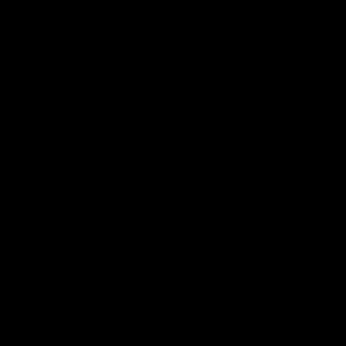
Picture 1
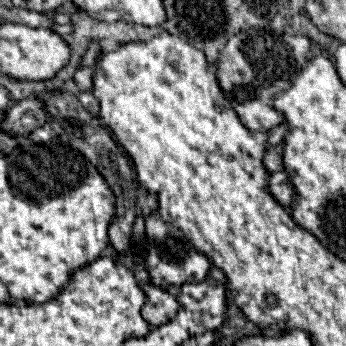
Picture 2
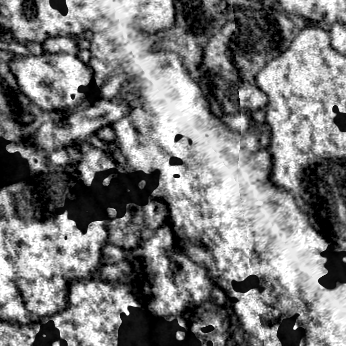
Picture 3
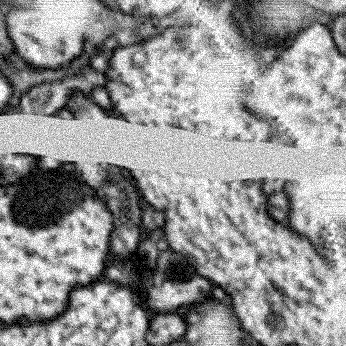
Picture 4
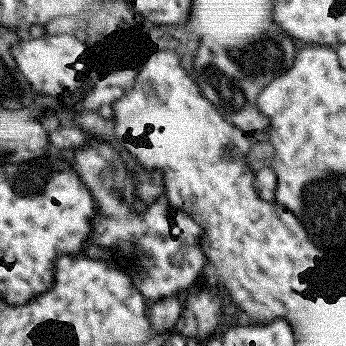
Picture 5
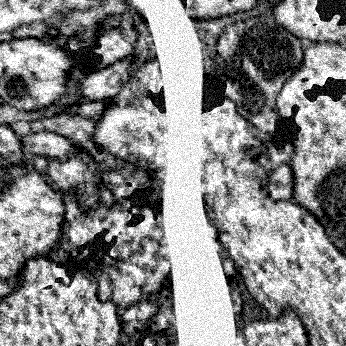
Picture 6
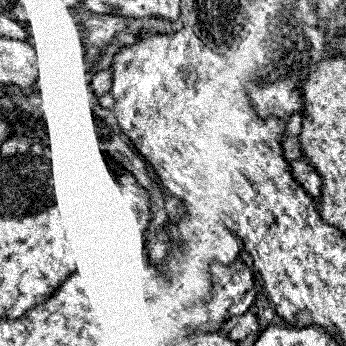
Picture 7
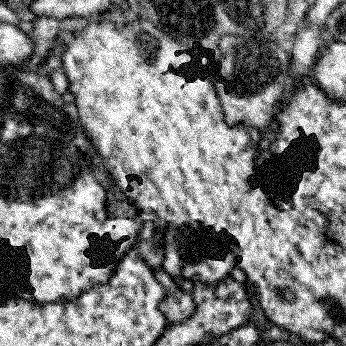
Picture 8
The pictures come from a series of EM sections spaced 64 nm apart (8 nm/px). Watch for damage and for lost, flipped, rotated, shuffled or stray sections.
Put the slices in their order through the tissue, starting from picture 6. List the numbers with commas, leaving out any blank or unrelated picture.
6, 5, 3, 4, 2, 7, 8

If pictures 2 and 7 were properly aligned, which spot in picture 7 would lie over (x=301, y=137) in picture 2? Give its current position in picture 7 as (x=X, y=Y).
(x=313, y=125)

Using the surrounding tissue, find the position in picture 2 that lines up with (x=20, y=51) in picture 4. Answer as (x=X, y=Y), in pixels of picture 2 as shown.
(x=13, y=70)

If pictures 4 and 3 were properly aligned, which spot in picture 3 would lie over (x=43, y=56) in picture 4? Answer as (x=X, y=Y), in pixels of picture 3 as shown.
(x=42, y=94)

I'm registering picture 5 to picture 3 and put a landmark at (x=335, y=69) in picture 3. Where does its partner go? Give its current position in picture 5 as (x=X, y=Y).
(x=341, y=90)

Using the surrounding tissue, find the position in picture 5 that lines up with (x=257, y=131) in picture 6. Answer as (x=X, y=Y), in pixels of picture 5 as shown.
(x=236, y=133)

